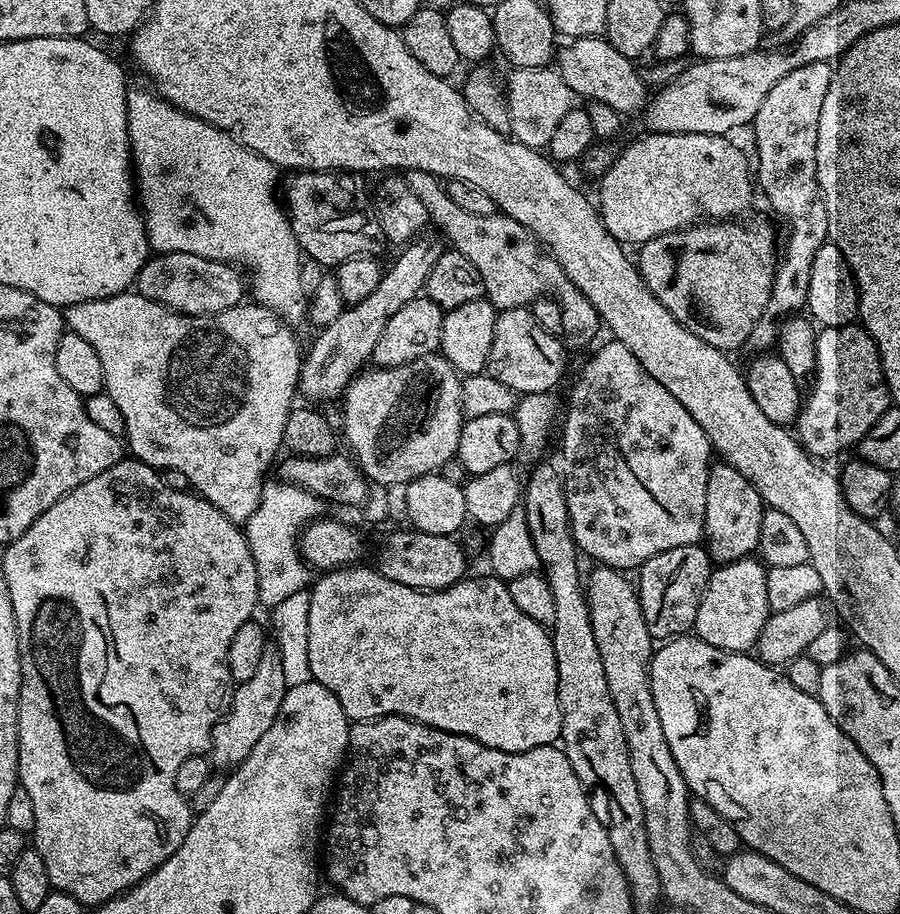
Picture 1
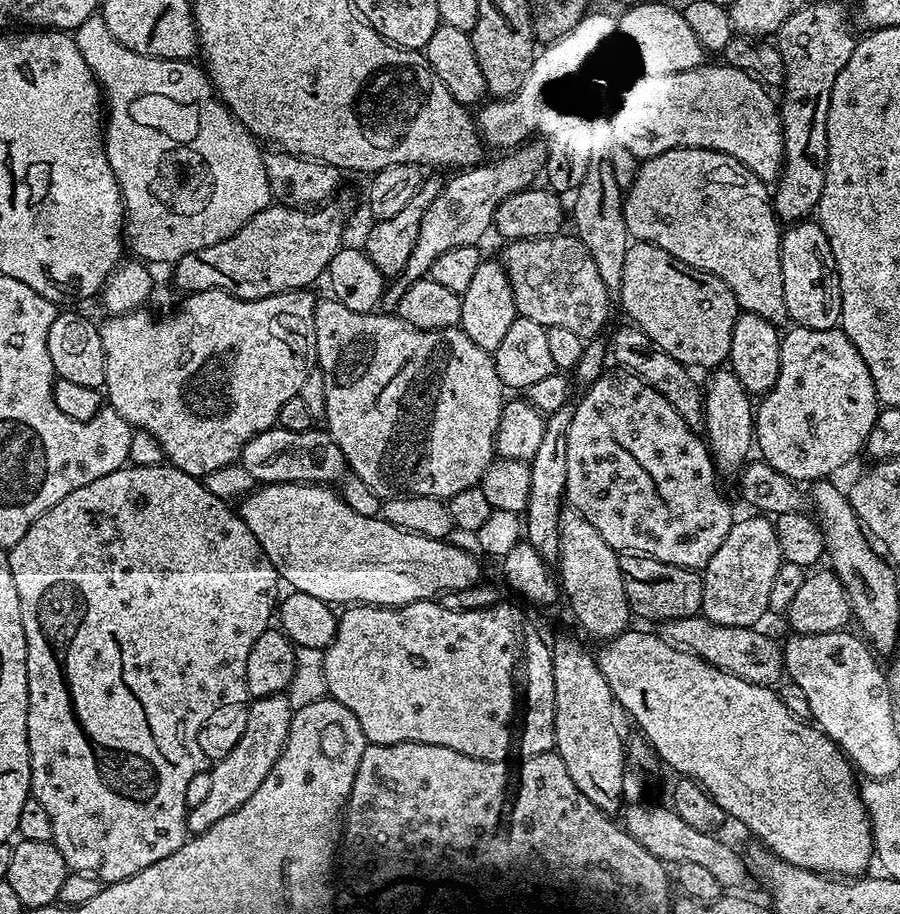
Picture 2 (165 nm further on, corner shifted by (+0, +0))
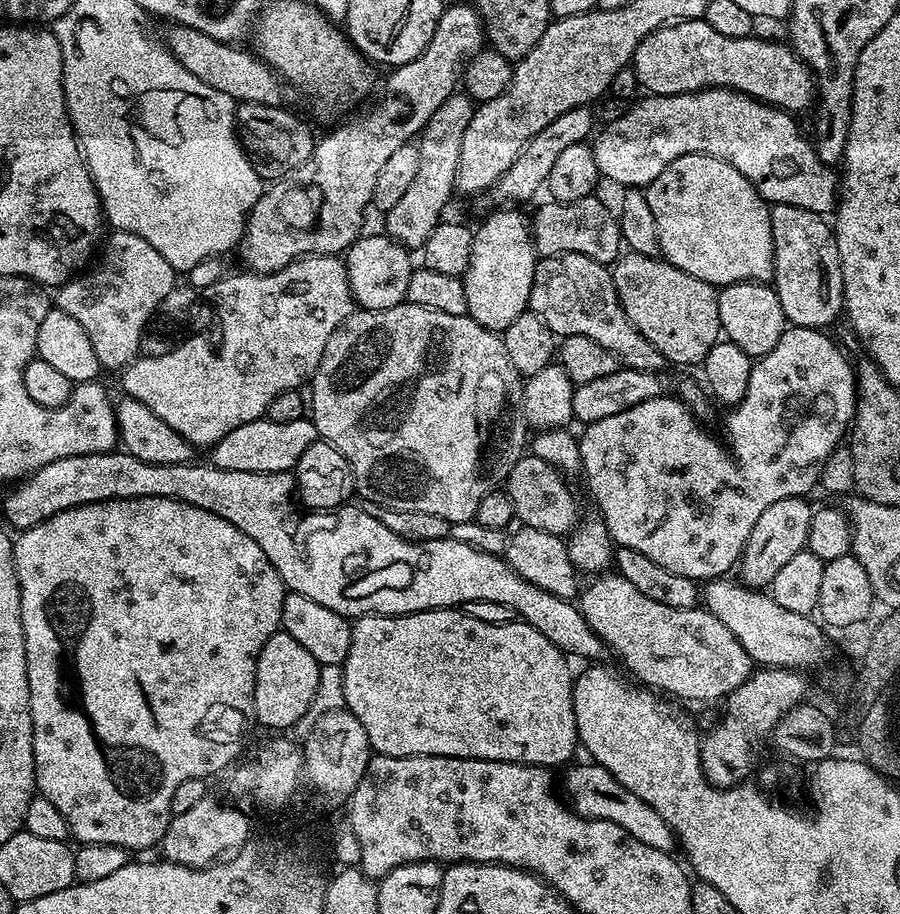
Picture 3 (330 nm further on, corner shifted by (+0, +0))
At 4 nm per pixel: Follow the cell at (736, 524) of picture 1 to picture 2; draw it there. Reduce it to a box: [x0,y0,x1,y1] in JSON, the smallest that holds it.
[703,370,756,477]

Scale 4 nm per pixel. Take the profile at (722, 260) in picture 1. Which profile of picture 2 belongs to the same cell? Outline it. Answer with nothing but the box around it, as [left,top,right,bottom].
[618,242,738,370]

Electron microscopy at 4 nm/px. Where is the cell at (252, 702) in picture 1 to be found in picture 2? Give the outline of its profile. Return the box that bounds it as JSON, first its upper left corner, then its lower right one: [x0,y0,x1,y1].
[188,695,293,834]

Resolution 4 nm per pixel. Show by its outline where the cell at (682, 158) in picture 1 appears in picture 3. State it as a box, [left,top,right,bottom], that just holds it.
[646,154,775,286]

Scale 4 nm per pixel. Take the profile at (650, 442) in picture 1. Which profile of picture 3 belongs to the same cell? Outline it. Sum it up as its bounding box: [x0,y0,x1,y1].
[579,327,856,582]

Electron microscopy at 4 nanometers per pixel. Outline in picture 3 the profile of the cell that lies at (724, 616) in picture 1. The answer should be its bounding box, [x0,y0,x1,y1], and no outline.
[738,496,814,590]

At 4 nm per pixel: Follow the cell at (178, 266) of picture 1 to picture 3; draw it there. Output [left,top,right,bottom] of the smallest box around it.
[238,3,486,272]

